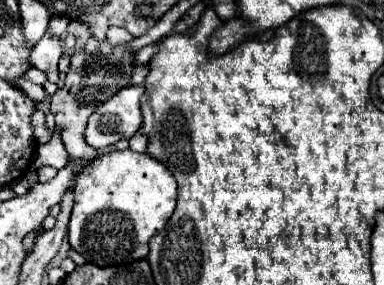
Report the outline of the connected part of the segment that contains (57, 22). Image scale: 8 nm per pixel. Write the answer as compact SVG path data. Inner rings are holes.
M52 16L46 32L52 32L54 36L64 36L66 26L68 26L68 16Z

